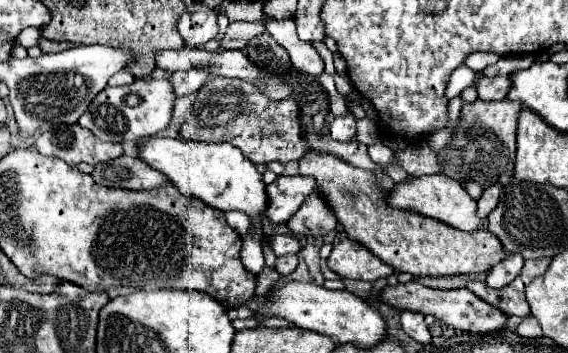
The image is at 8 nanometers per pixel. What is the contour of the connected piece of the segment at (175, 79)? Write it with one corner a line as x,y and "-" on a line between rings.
198,69
178,71
178,73
174,73
174,75
168,77
168,81
172,83
172,87
174,87
174,91
176,91
178,97
184,97
184,95
196,91
198,87
202,87
204,79
208,79
206,73
204,71
198,71

